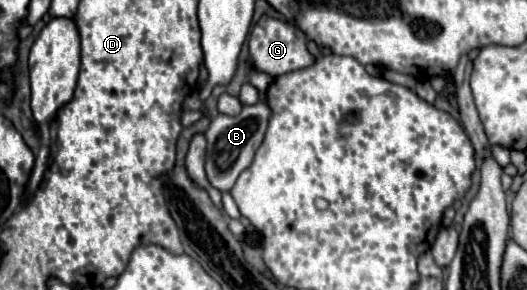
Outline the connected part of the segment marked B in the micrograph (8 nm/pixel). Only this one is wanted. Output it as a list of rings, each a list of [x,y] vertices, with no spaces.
[[[260,92],[260,98],[256,104],[252,106],[242,106],[240,114],[236,116],[224,116],[218,114],[208,130],[206,130],[206,140],[208,140],[208,150],[206,150],[206,174],[208,180],[214,188],[218,188],[220,192],[230,190],[236,182],[236,178],[240,176],[242,170],[246,170],[258,150],[258,146],[264,140],[266,128],[268,128],[268,120],[272,116],[272,110],[268,106],[268,92]]]

